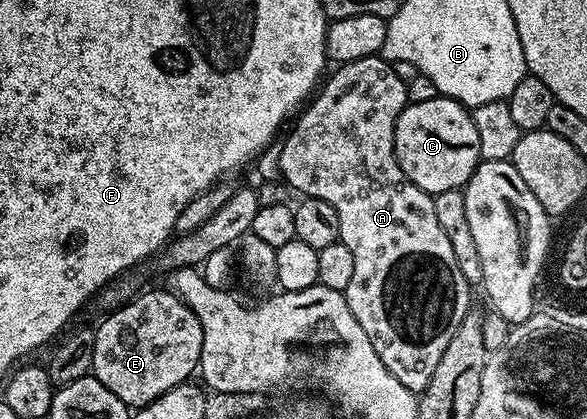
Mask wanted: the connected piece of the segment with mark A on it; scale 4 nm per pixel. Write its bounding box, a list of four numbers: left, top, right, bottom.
[279,55,471,394]

